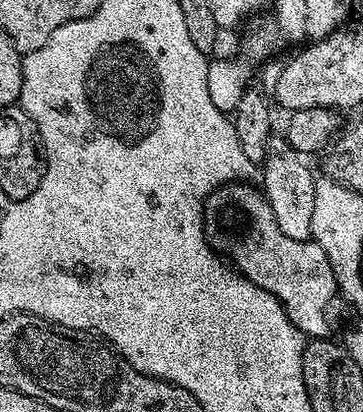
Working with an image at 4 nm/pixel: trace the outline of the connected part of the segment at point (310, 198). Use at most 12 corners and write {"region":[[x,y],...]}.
{"region":[[271,137],[260,189],[284,236],[311,241],[316,174]]}

